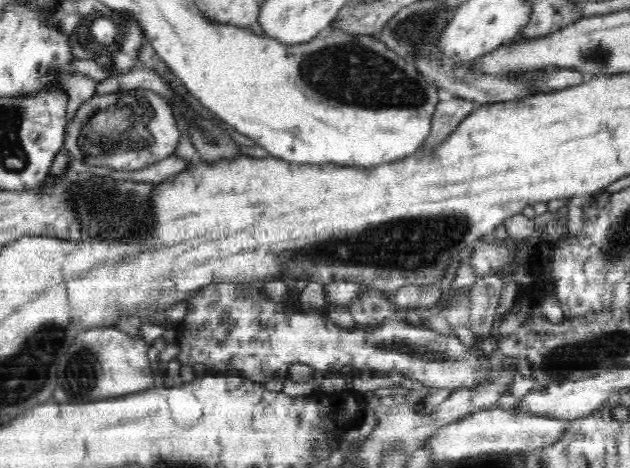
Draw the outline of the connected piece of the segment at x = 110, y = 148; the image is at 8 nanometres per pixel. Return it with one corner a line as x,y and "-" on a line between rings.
150,89
121,90
116,93
94,95
76,111
76,115
65,129
65,147
70,157
82,163
110,169
146,169
170,155
176,154
180,131
174,118
171,104

